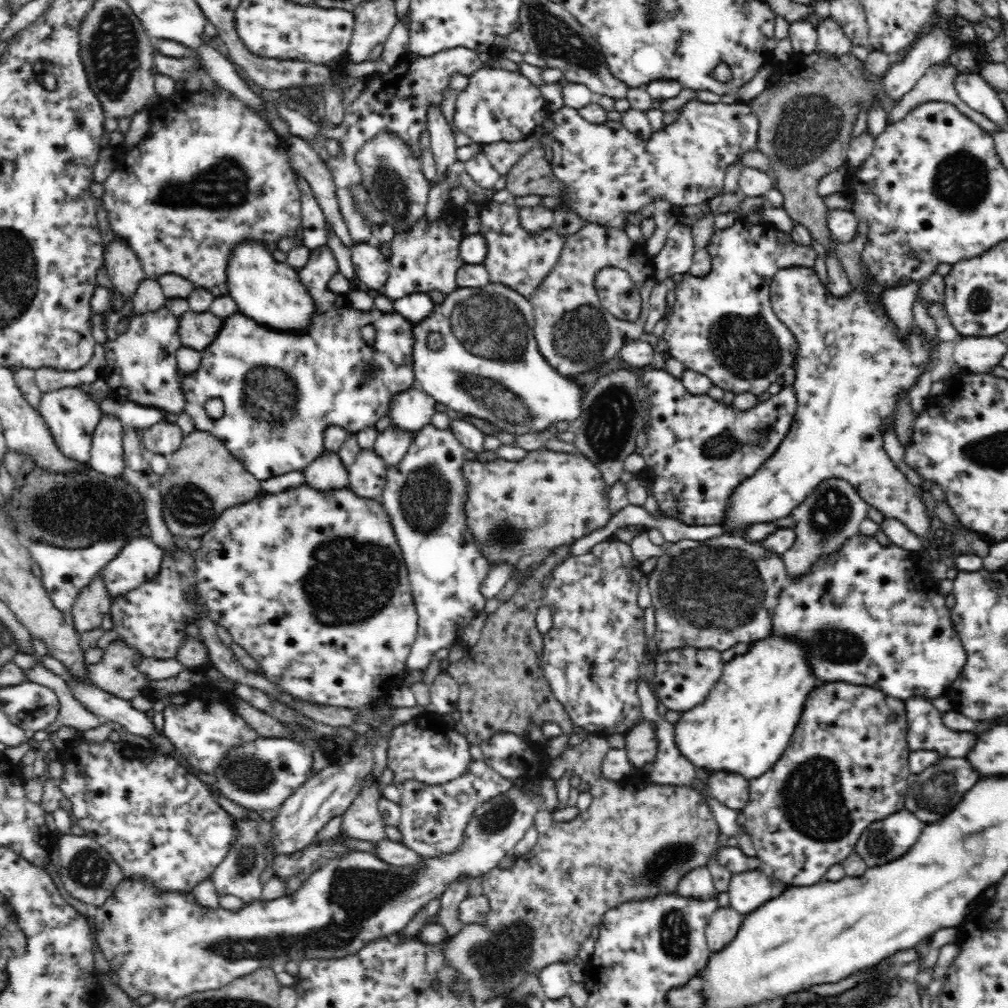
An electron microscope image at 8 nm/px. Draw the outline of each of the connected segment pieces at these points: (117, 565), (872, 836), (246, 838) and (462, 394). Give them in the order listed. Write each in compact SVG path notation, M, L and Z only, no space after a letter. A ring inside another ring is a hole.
M150 536L137 537L126 542L114 560L102 570L101 577L111 598L126 594L154 578L162 564L162 549Z
M898 811L868 827L854 853L860 855L869 868L882 866L907 854L923 831L924 824L913 812Z
M233 818L233 821L236 829L238 829L239 836L233 843L231 852L218 864L218 868L214 870L210 878L219 897L222 894L231 894L231 896L238 897L245 903L251 903L260 900L262 896L263 886L261 886L259 878L268 866L266 840L259 832L258 822L249 818L244 820Z
M489 282L488 285L475 289L450 290L442 302L434 304L434 310L428 318L413 324L416 387L434 398L436 403L456 412L488 420L500 430L516 436L553 429L554 424L560 420L566 420L574 427L580 421L587 386L574 384L570 378L560 376L546 361L539 352L533 334L534 326L531 302L508 285ZM431 332L439 332L444 337L444 346L439 350L429 348L427 339Z

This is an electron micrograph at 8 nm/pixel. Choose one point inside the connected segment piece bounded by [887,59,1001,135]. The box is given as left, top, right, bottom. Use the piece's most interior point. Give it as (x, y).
(937, 85)

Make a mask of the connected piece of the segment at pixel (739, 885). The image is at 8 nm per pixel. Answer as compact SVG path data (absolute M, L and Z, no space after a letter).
M751 871L734 875L728 888L729 906L746 915L772 899L777 891L768 871Z

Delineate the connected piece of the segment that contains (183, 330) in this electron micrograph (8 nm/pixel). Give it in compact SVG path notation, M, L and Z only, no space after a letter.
M190 310L181 314L178 322L178 335L182 347L200 352L216 340L224 326L223 319L210 314L209 310L203 313Z

